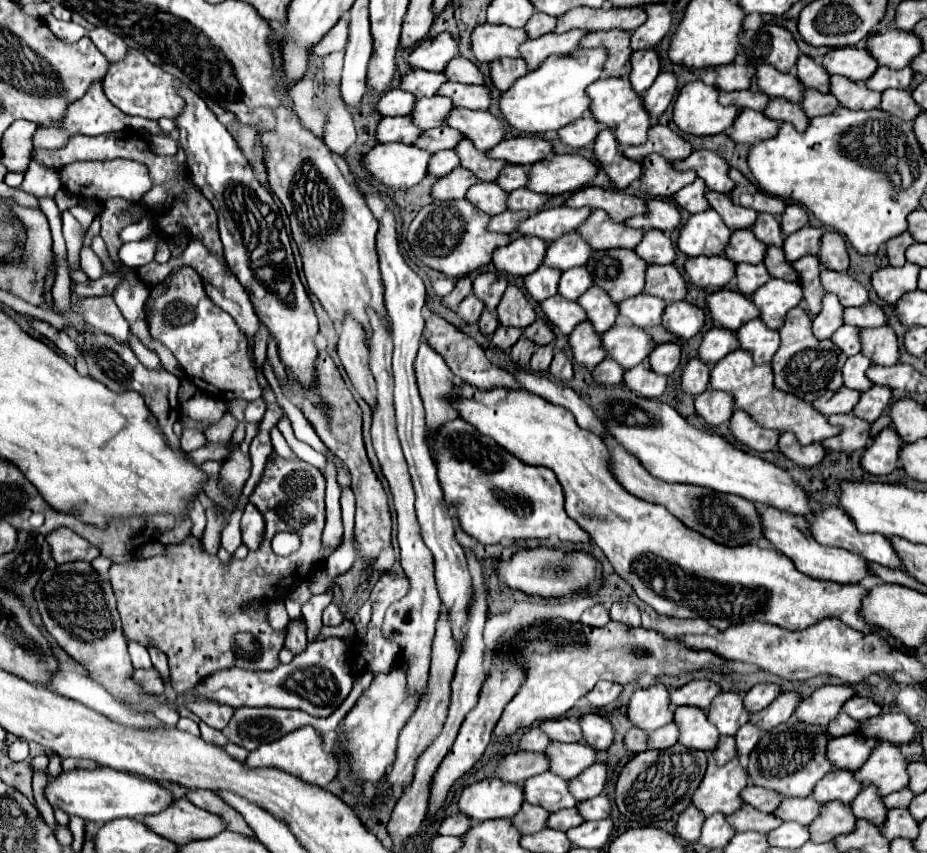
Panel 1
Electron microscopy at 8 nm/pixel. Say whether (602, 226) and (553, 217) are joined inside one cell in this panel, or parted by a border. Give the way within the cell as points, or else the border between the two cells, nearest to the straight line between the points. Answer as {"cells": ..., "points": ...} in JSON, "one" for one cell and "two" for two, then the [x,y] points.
{"cells":"two","points":[[576,231],[576,229],[580,227],[581,224],[584,224],[585,220],[588,219],[590,215],[592,215],[592,210]]}

